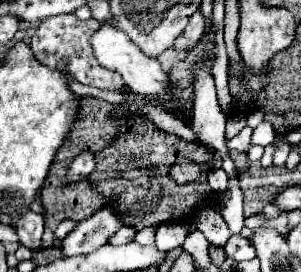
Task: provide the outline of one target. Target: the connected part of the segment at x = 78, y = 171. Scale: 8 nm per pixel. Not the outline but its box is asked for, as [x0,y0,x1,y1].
[66,151,94,181]

